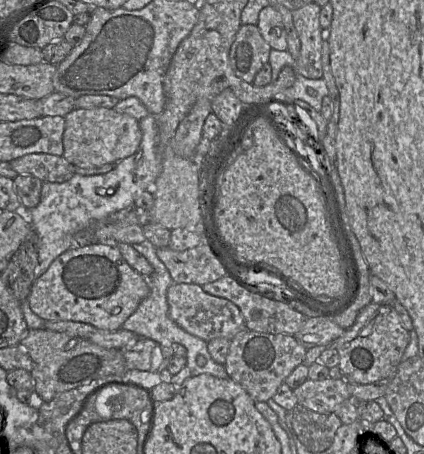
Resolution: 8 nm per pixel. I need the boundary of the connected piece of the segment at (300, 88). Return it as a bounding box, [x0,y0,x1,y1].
[271,75,328,112]

